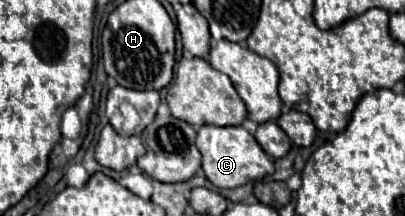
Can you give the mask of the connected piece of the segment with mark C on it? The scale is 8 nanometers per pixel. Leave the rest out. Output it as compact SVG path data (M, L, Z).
M202 125L198 129L196 147L202 153L202 169L208 181L216 187L240 187L250 181L260 181L274 173L274 159L262 151L258 141L240 125L236 127L216 127Z

